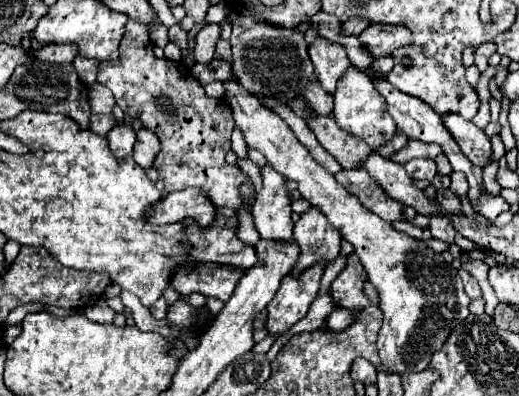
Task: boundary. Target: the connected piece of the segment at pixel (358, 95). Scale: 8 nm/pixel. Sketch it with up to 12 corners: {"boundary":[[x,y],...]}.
{"boundary":[[354,66],[332,116],[374,152],[398,132],[382,94]]}

